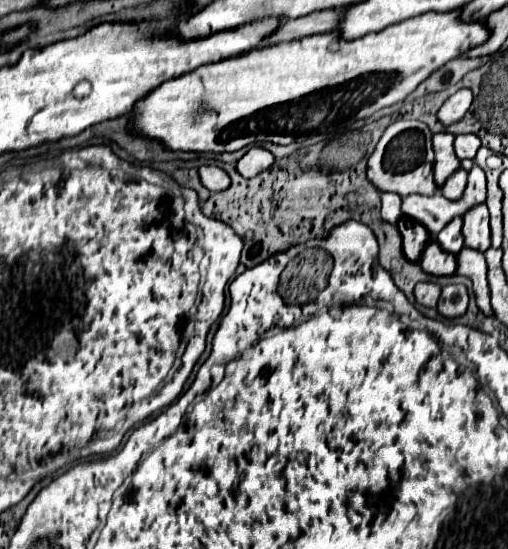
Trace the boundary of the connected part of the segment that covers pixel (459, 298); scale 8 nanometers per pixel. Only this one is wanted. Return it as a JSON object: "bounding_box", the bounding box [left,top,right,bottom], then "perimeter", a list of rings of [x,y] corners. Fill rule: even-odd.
{"bounding_box":[438,285,468,317],"perimeter":[[[446,285],[442,289],[438,311],[444,317],[458,317],[466,311],[466,307],[468,307],[468,291],[464,285]]]}

